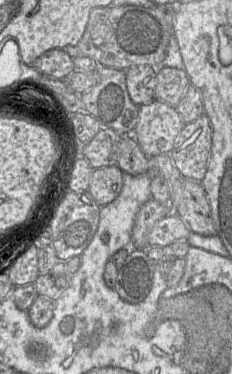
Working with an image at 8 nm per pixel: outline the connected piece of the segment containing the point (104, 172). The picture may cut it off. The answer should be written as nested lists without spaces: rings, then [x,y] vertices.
[[[117,165],[93,170],[88,192],[97,204],[105,206],[118,197],[123,187],[123,174]]]

